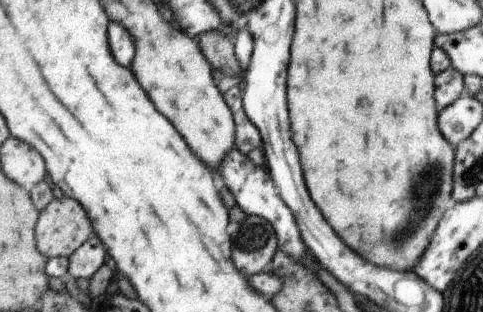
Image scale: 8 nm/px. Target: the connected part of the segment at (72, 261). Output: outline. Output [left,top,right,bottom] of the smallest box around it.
[67,238,104,278]

